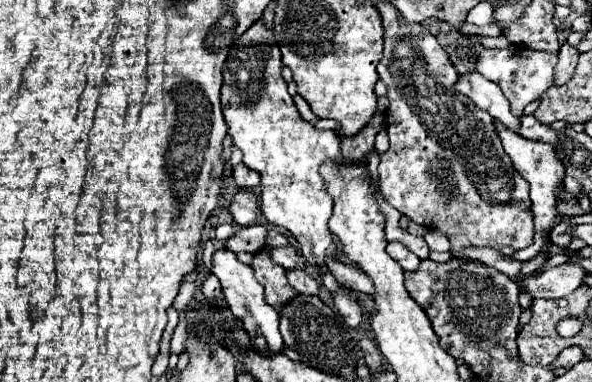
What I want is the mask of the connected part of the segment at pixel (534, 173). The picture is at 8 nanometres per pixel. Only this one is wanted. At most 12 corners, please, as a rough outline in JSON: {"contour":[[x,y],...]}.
{"contour":[[495,125],[517,173],[529,181],[535,243],[513,259],[533,259],[557,215],[565,169],[553,145]]}

